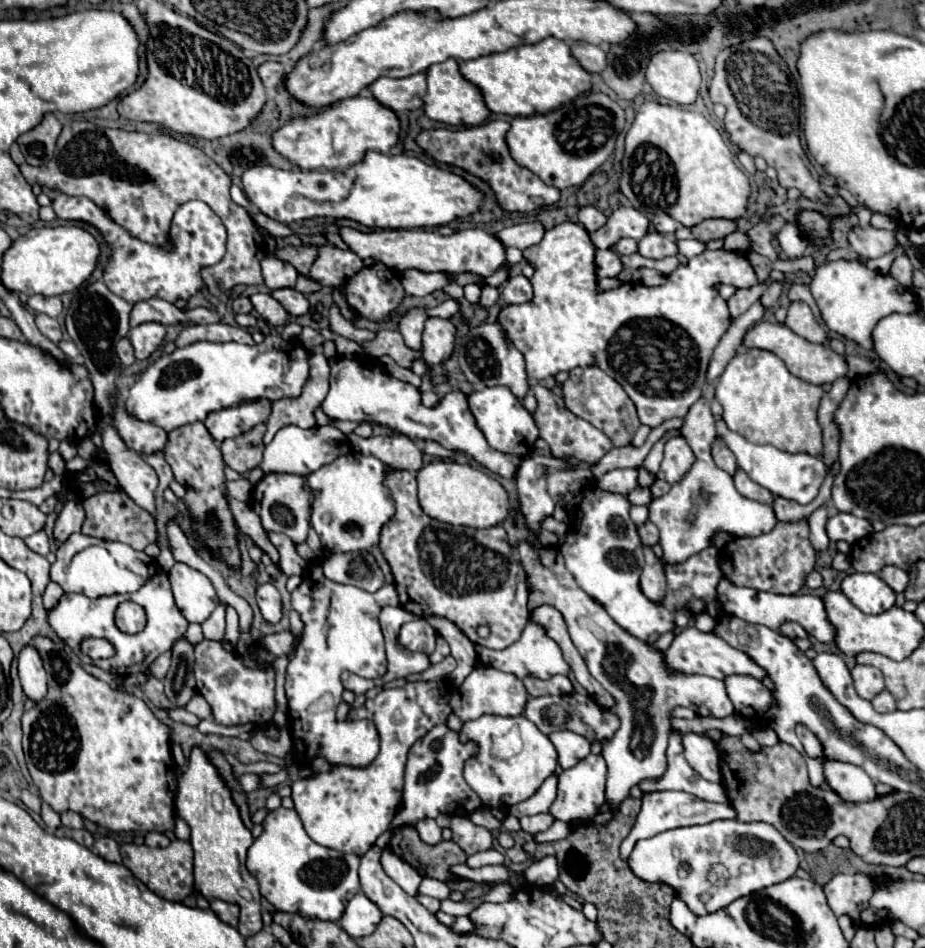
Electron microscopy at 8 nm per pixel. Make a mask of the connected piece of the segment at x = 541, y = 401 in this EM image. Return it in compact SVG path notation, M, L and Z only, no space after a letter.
M537 384L537 386L533 386L533 392L535 392L535 398L537 398L537 410L535 410L533 416L535 416L535 422L539 424L541 438L549 444L551 456L557 456L557 458L573 456L577 460L596 463L613 448L613 444L605 436L605 432L597 430L595 426L591 426L583 418L569 412L565 408L563 400L559 396L555 396L551 390Z

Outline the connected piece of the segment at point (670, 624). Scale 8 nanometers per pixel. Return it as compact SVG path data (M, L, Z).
M595 484L583 488L583 492L585 500L575 508L571 530L567 530L561 554L577 584L597 600L621 628L645 642L655 642L669 630L687 628L709 602L717 600L717 584L723 574L719 568L719 550L715 546L693 554L681 564L665 564L667 594L661 602L649 600L639 586L645 560L635 524L629 518L631 504L627 504L627 496L603 492Z

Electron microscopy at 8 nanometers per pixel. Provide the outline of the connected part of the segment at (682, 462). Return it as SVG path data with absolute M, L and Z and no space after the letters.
M671 438L665 444L665 458L663 458L661 470L657 472L657 478L667 480L669 484L675 484L689 472L693 460L695 456L689 444L685 442L685 438Z

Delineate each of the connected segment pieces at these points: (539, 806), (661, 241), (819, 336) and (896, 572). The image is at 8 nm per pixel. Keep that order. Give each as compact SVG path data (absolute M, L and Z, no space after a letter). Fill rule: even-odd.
M549 776L541 788L525 802L519 802L515 806L511 806L507 812L517 816L517 818L523 818L523 816L531 816L531 814L541 814L541 812L549 812L551 804L555 802L555 796L557 796L557 776Z
M647 232L639 240L639 254L645 258L667 258L677 254L677 244L675 238L669 234L659 234L659 232Z
M791 302L789 312L787 312L787 320L785 326L791 328L795 334L799 334L801 338L809 340L809 342L827 342L827 330L815 320L811 308L805 302Z
M887 566L881 570L879 574L895 592L903 592L907 588L907 582L909 582L909 576L905 570L897 568L897 566Z

